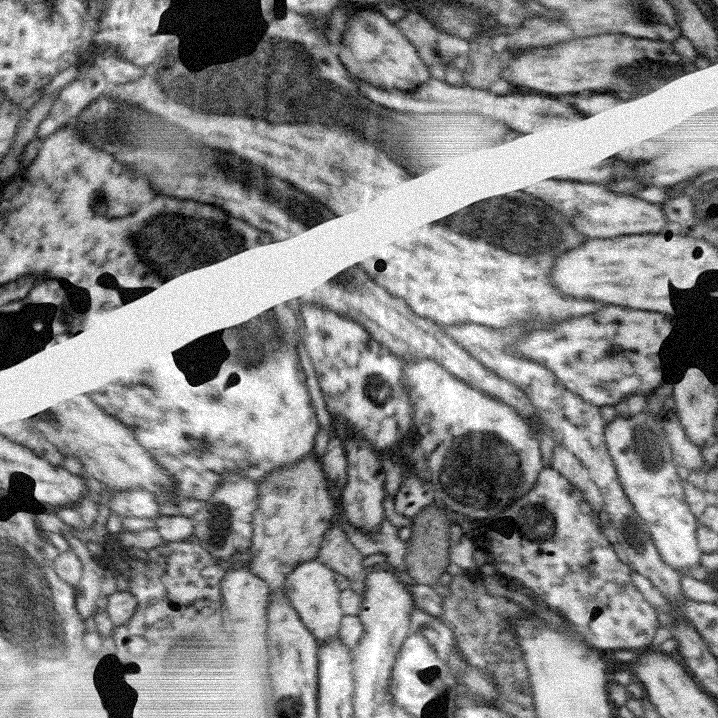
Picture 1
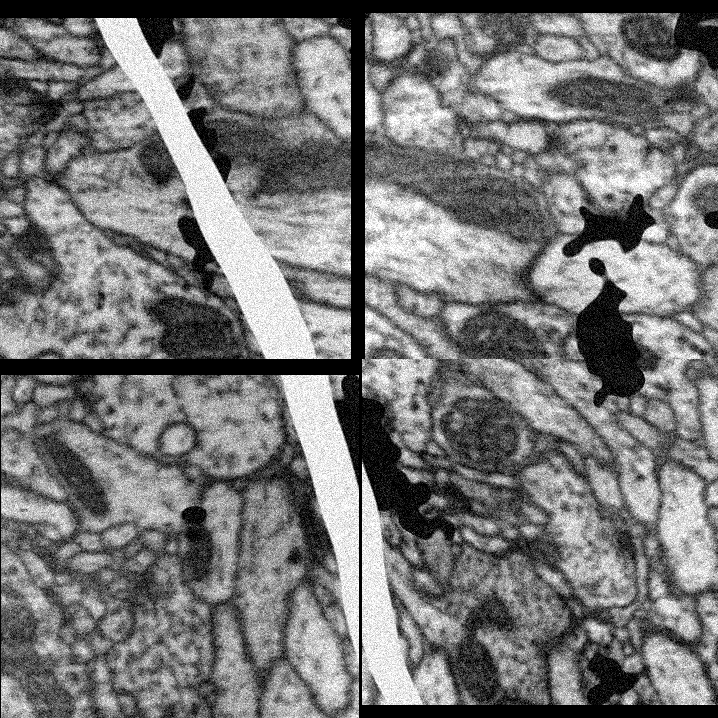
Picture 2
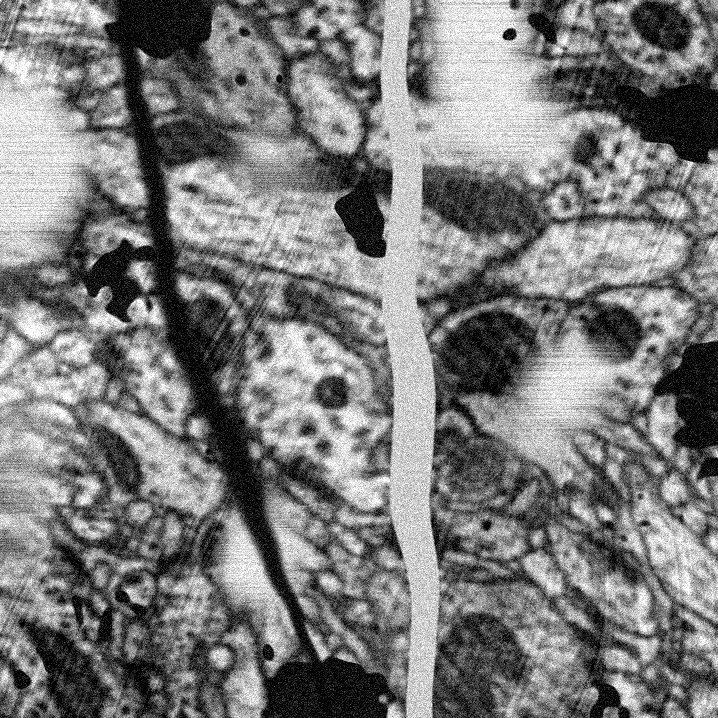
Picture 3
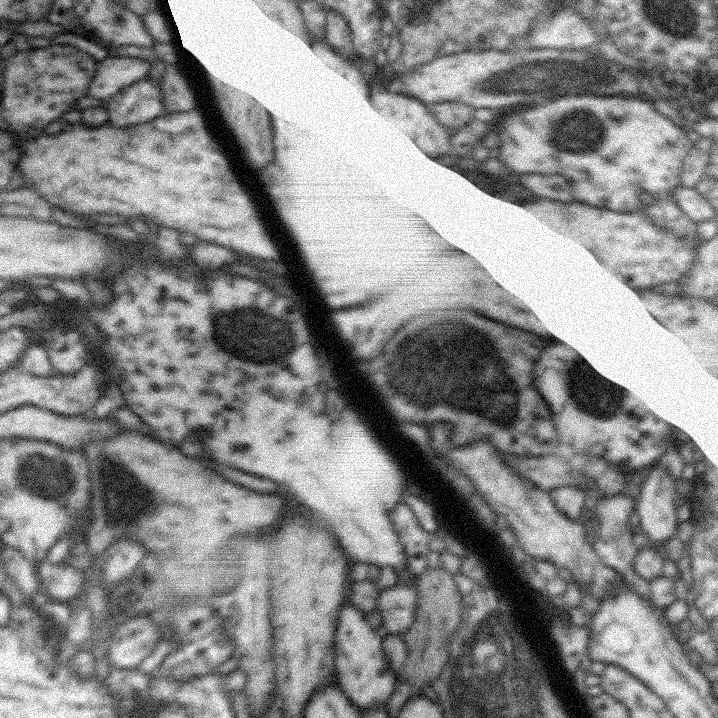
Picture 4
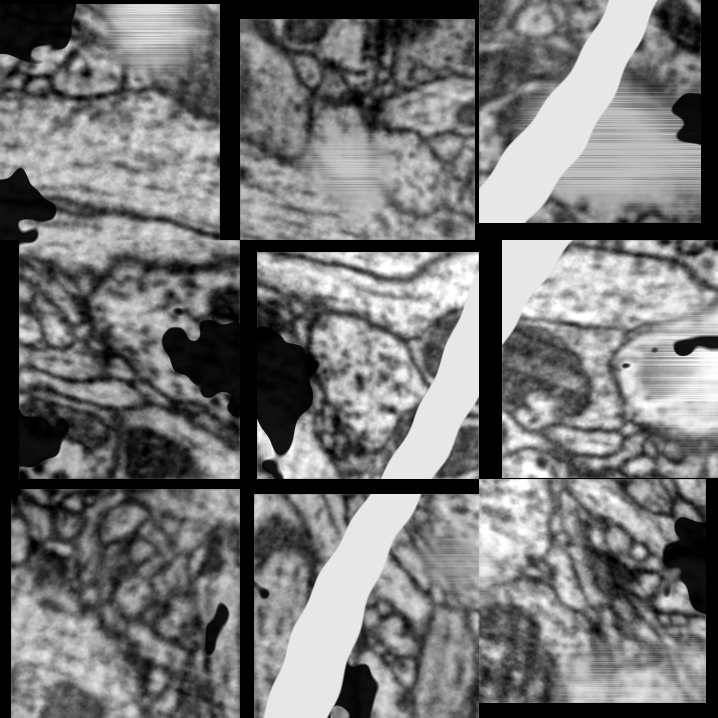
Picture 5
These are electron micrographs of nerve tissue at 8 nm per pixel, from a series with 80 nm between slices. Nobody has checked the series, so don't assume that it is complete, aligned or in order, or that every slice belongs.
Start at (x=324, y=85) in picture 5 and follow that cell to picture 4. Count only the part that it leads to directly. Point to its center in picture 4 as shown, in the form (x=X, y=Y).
(x=338, y=36)

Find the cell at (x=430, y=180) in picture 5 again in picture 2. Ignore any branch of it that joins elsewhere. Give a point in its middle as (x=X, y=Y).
(x=415, y=116)

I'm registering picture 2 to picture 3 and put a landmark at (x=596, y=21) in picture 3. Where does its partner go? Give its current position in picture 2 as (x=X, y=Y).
(x=593, y=32)

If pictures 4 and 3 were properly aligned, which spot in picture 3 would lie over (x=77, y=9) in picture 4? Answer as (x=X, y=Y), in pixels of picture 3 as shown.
(x=55, y=9)

